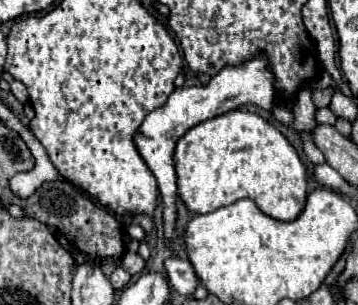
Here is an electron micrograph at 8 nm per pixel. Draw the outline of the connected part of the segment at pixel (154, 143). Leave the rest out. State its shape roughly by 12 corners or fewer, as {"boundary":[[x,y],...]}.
{"boundary":[[265,52],[225,66],[209,84],[175,88],[135,134],[177,240],[175,144],[199,122],[241,106],[271,110]]}

